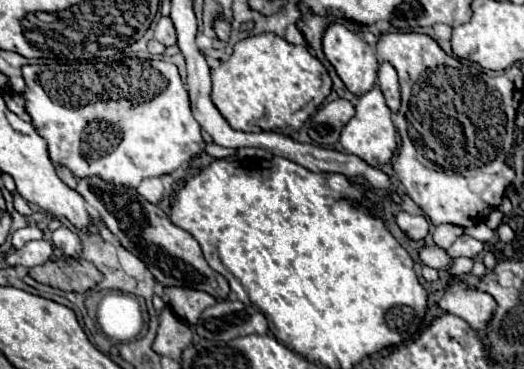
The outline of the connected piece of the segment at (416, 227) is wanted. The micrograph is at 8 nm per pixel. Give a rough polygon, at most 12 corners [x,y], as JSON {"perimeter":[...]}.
{"perimeter":[[398,212],[396,222],[412,240],[426,238],[424,216]]}

